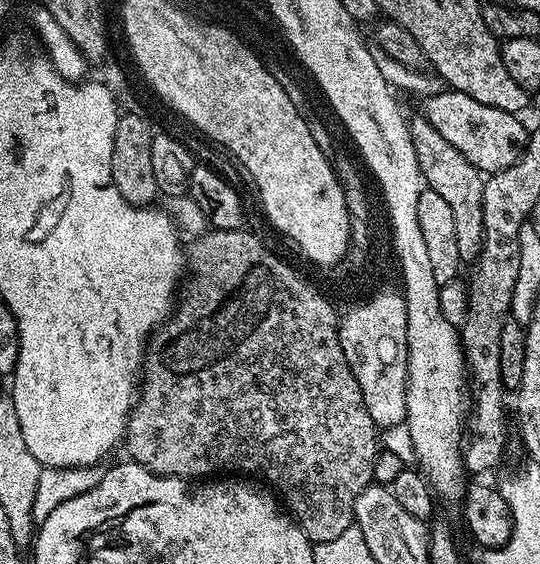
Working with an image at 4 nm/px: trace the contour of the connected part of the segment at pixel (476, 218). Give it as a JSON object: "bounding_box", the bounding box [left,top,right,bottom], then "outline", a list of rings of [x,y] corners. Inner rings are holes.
{"bounding_box":[408,116,485,260],"outline":[[[416,116],[416,119],[413,117],[408,123],[408,130],[412,134],[414,152],[418,156],[418,168],[424,177],[425,187],[438,192],[438,196],[442,196],[442,200],[450,204],[450,212],[454,212],[454,233],[458,240],[458,256],[462,260],[475,260],[480,255],[484,239],[482,196],[484,195],[485,175],[477,166],[470,164],[470,160],[466,160],[466,156],[462,156],[462,152],[458,152],[458,148],[454,148],[450,140],[445,140],[442,132],[438,132],[438,128],[434,128],[434,124],[427,122],[423,116]]]}

